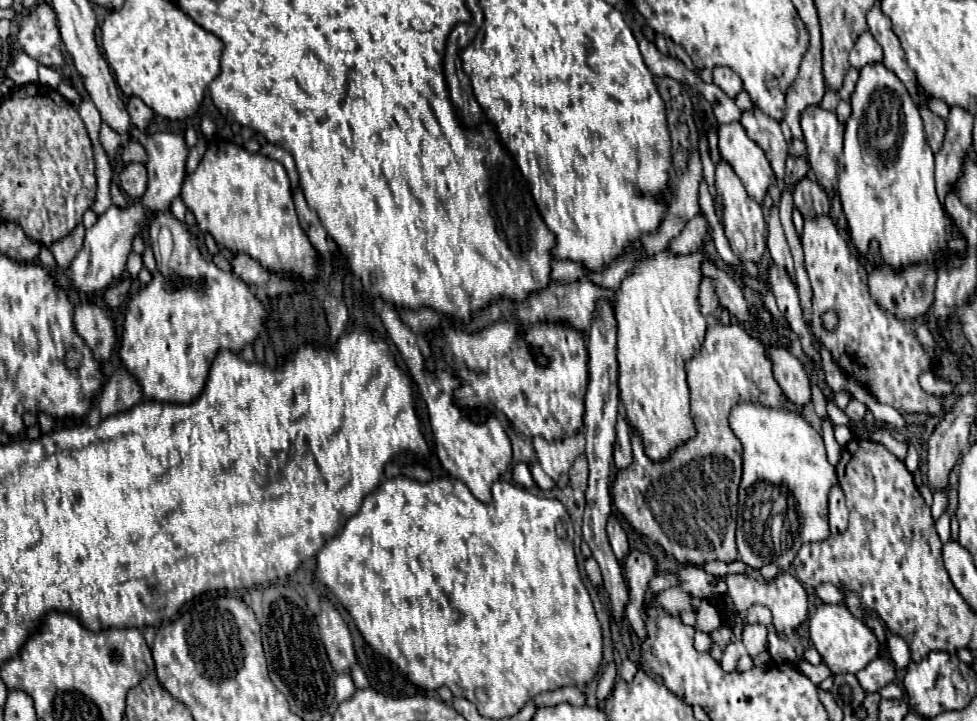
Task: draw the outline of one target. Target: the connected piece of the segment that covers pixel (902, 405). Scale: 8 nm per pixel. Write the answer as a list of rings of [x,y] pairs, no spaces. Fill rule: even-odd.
[[[816,216],[804,220],[802,230],[804,266],[812,284],[812,322],[808,332],[812,334],[812,346],[820,352],[820,346],[832,354],[836,366],[848,378],[854,378],[860,386],[870,390],[870,394],[880,404],[896,408],[902,416],[914,414],[916,410],[928,410],[932,416],[942,412],[942,398],[922,390],[918,378],[922,372],[936,372],[932,354],[928,354],[918,342],[912,322],[898,320],[894,314],[882,310],[868,292],[868,272],[862,262],[850,252],[848,242],[838,234],[830,216]],[[826,310],[836,310],[840,322],[834,332],[822,328],[820,316]]]

